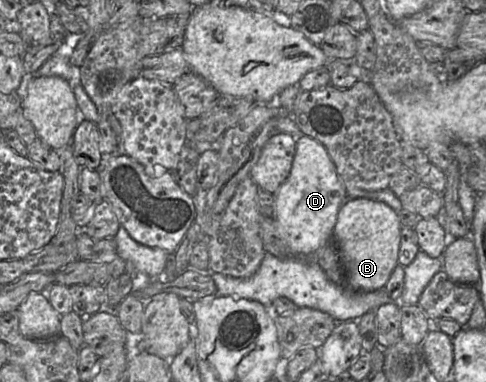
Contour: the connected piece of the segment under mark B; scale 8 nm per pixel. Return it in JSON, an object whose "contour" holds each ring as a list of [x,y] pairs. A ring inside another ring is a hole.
{"contour":[[[348,198],[337,215],[333,244],[342,261],[347,286],[356,292],[383,289],[398,263],[401,224],[387,204],[368,198]]]}

